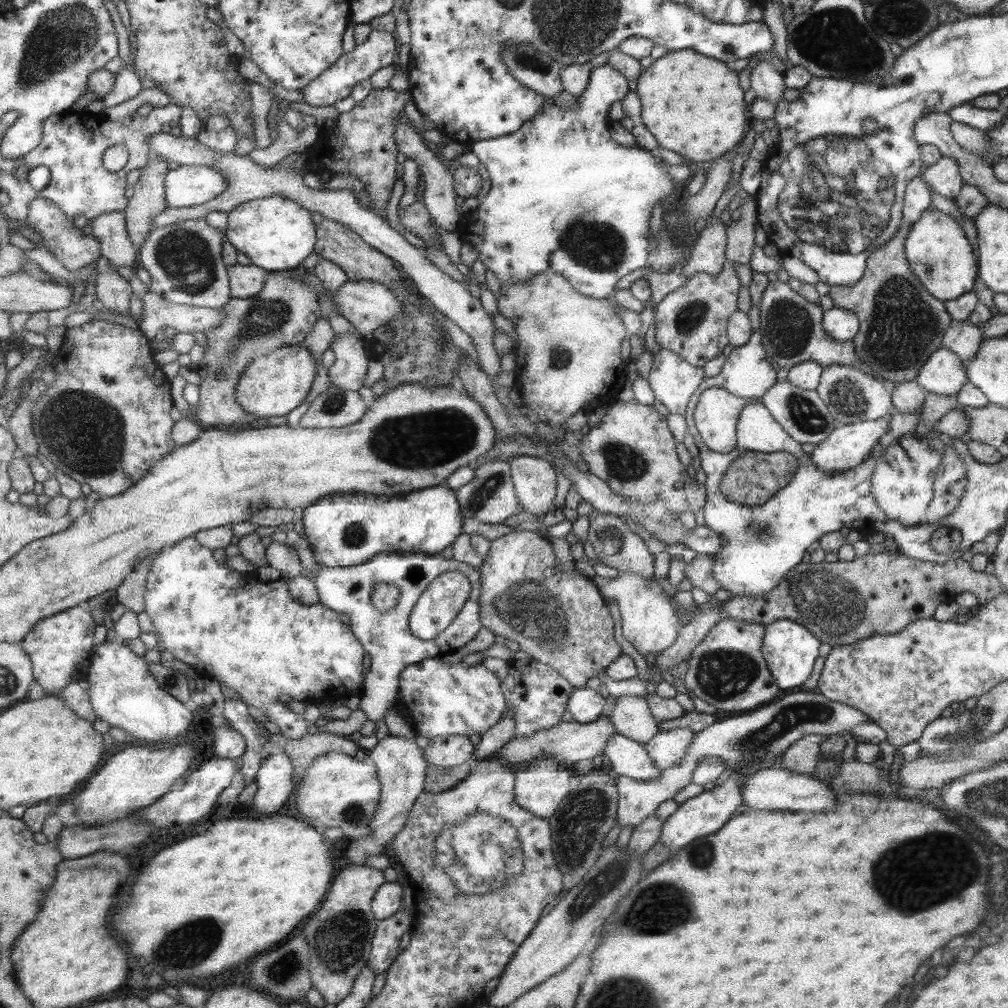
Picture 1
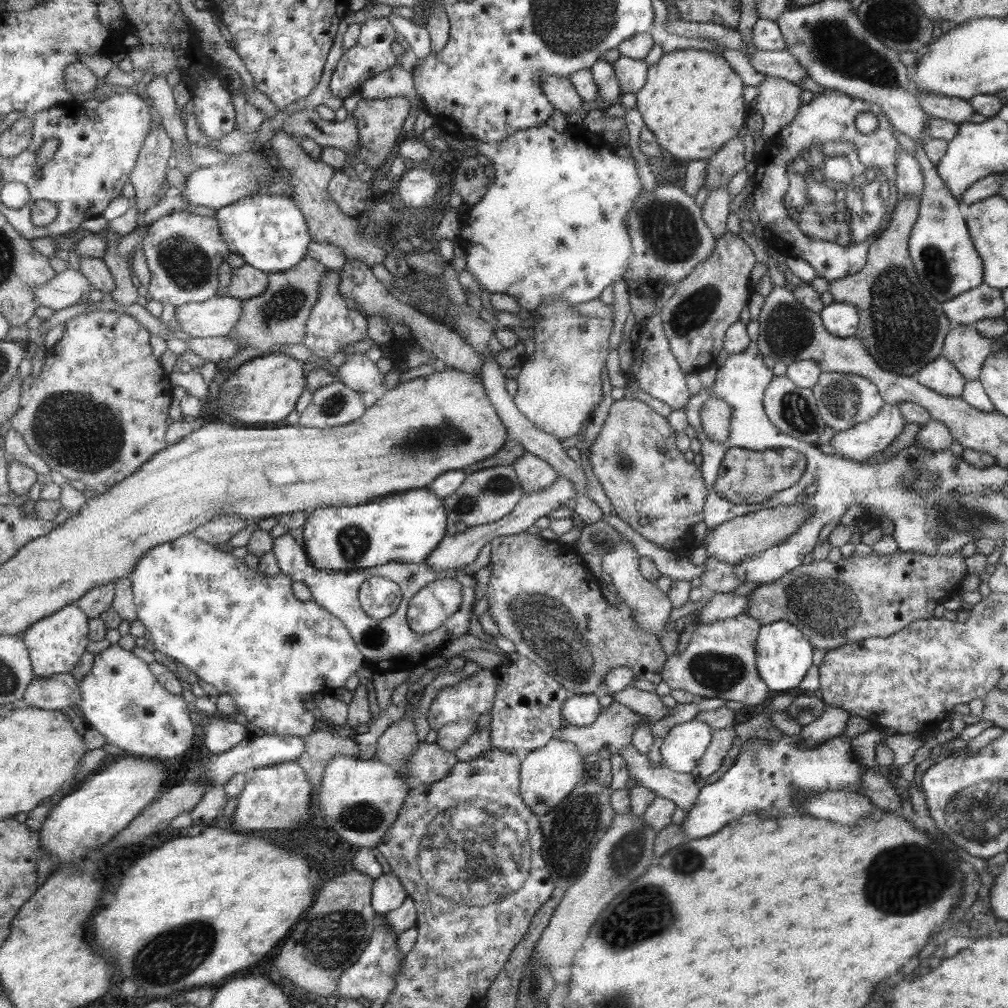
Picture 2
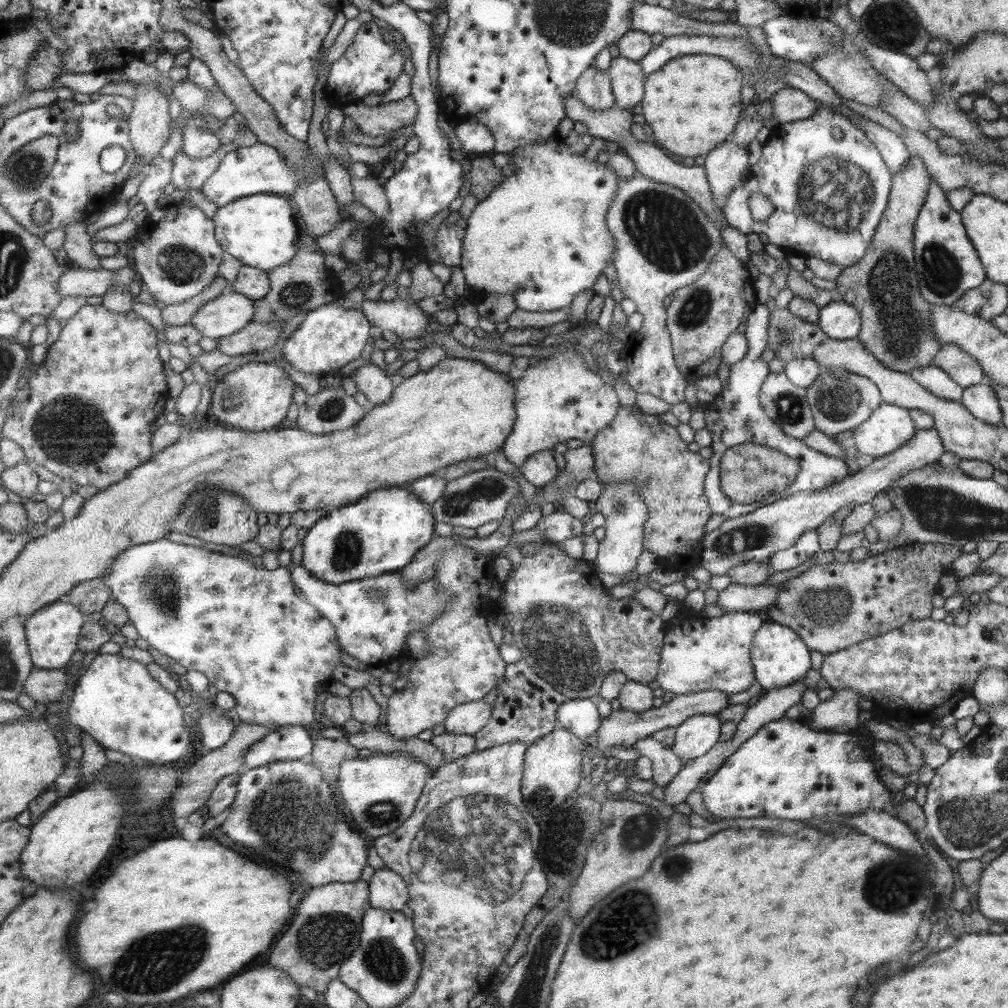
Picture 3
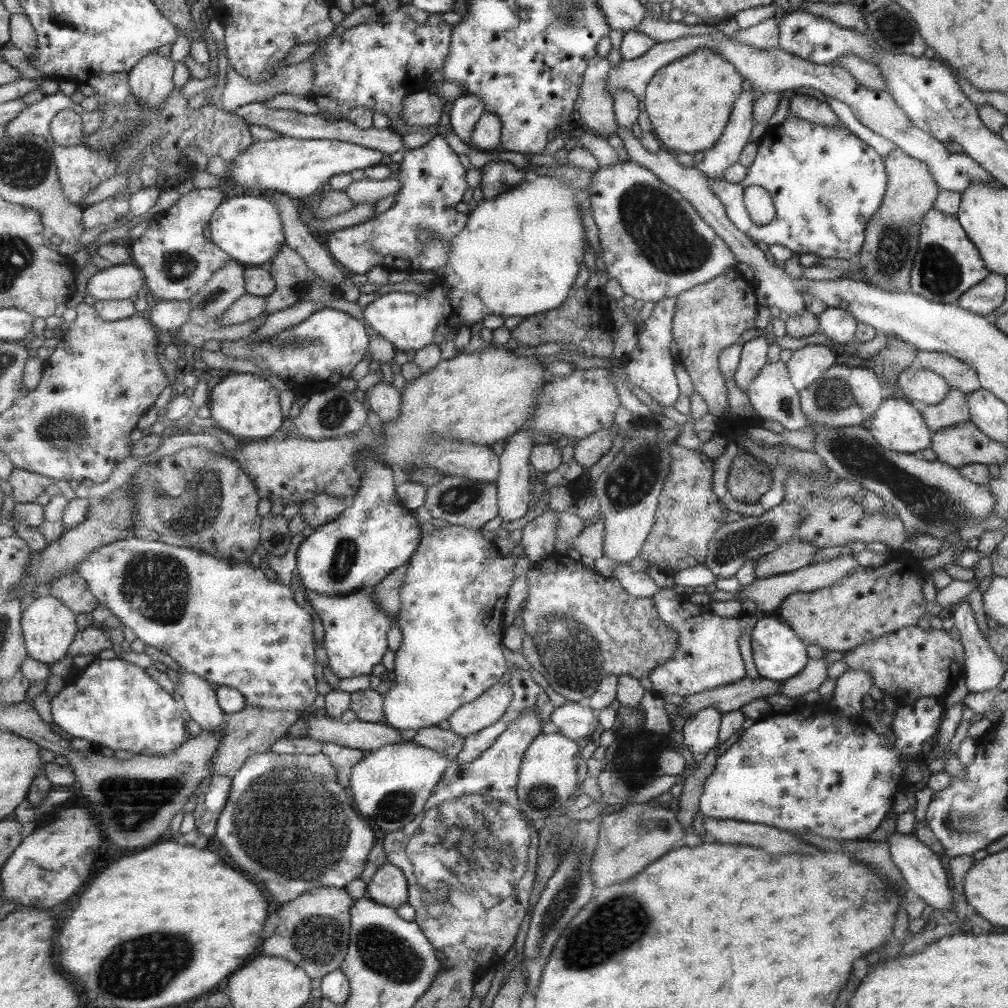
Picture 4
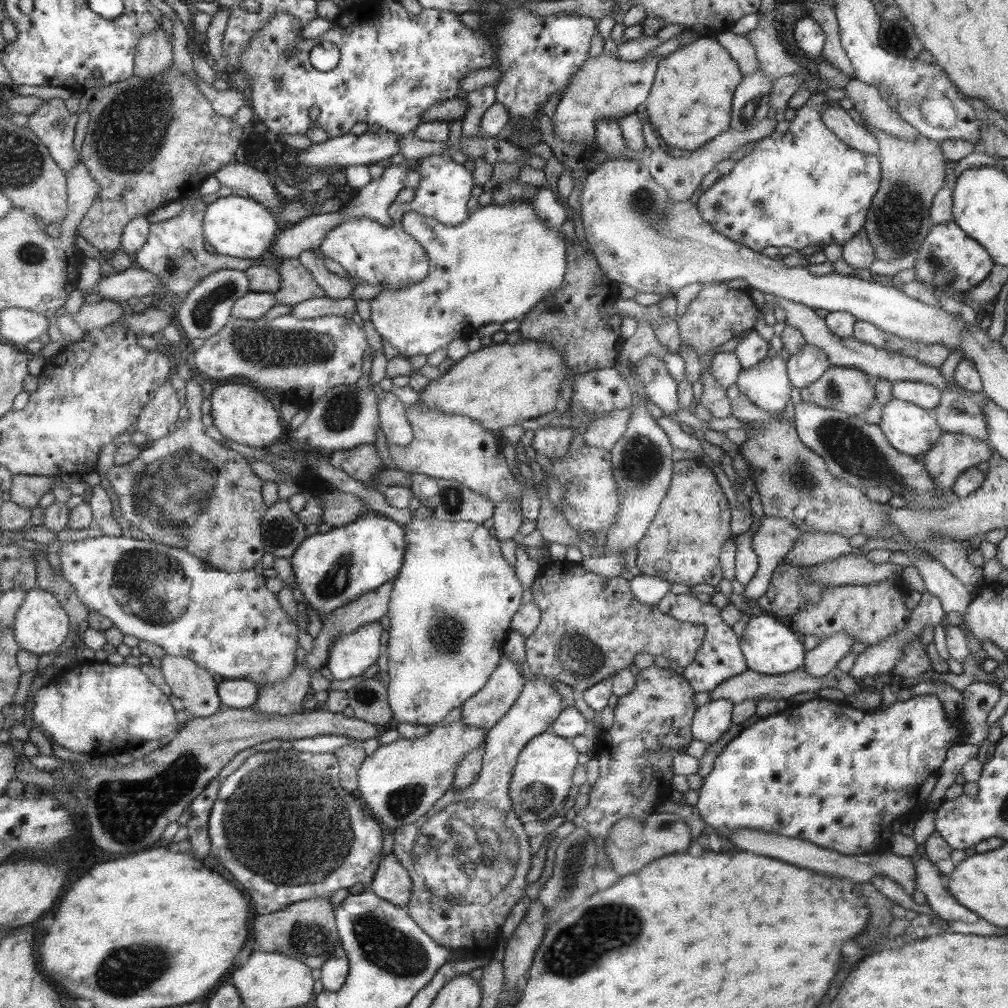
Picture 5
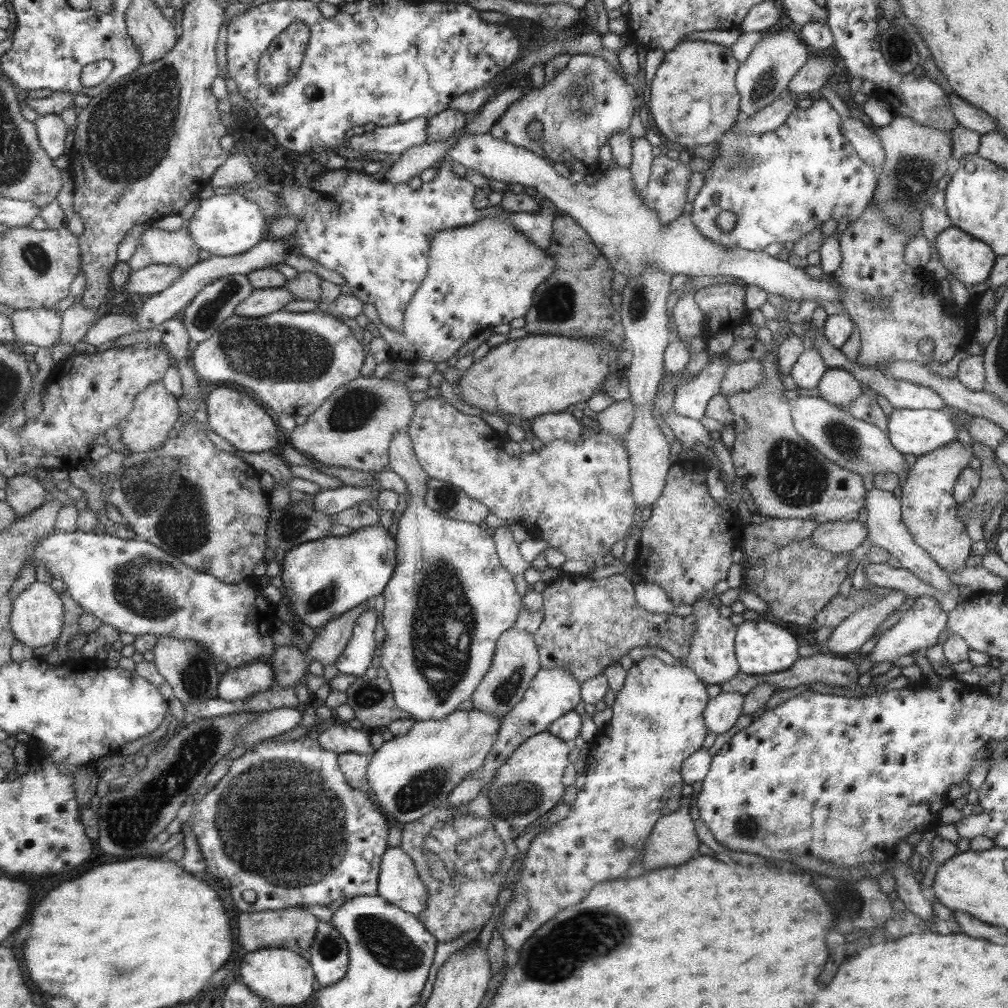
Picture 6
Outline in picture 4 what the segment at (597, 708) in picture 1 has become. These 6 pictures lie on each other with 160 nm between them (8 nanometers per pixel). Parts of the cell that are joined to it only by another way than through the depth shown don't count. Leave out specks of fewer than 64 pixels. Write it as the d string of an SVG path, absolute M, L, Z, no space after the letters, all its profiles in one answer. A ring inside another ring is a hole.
M566 700L551 713L549 722L556 726L559 734L570 737L570 740L581 741L595 730L598 723L595 713L591 707Z

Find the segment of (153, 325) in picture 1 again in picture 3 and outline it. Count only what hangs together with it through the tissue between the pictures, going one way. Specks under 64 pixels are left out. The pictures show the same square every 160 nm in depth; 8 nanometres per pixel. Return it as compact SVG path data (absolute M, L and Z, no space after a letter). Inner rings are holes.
M227 292L209 302L191 319L191 325L211 339L235 335L255 317L255 301L242 293Z

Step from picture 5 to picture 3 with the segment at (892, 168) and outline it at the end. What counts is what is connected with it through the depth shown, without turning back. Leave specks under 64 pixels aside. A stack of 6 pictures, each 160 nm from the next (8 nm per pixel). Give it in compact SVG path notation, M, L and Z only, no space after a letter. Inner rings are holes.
M910 157L900 172L893 175L886 210L875 229L869 250L858 263L842 270L832 292L834 296L838 295L840 301L853 305L861 314L862 328L856 340L861 341L885 368L895 372L909 373L915 368L926 367L933 363L934 356L941 350L941 345L931 332L931 324L927 322L930 320L930 305L919 293L913 253L914 224L929 190L928 176L926 165L919 157Z

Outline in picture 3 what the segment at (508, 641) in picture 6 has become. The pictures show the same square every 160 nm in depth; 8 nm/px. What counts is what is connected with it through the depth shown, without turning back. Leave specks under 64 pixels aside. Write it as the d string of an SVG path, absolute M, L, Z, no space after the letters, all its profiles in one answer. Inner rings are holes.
M482 699L458 704L450 710L443 724L444 732L454 735L473 735L481 731L487 719L490 718L493 708Z

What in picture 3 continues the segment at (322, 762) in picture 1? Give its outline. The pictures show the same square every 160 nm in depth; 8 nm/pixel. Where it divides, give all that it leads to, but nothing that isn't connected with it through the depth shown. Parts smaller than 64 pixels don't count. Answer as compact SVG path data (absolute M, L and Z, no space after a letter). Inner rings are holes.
M391 752L387 755L372 754L363 760L353 758L345 760L339 768L339 784L336 786L337 800L344 812L347 812L351 825L357 832L367 834L369 838L386 835L401 826L414 813L422 789L430 778L430 770L421 761L409 757L407 753Z

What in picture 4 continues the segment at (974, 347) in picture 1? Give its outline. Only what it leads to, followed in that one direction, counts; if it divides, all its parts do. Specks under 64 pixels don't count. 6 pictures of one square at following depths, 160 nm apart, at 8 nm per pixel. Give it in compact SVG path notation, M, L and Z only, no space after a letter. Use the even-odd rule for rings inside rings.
M918 350L915 366L938 373L950 388L955 388L960 393L967 394L981 388L974 369L948 354Z

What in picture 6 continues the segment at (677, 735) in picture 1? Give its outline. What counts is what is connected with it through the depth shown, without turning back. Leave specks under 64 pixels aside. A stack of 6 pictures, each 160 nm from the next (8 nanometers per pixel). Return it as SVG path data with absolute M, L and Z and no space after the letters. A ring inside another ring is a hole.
M739 692L719 693L707 698L703 717L708 734L721 735L742 714L743 695Z

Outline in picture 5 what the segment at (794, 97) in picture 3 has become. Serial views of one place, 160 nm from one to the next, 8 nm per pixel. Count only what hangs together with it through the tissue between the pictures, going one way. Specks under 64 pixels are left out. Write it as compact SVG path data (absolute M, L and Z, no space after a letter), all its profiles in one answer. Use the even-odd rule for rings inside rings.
M828 106L819 112L825 128L830 129L847 146L862 153L877 154L875 137L861 124L856 123L840 106Z

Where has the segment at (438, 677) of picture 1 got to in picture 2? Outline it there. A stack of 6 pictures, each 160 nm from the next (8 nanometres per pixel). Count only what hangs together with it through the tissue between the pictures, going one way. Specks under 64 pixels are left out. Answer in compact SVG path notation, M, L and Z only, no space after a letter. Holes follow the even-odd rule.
M480 669L451 686L437 690L435 698L429 704L427 713L430 730L436 731L446 724L453 724L468 718L476 720L480 714L484 714L493 707L497 688L498 679L494 673L489 669Z

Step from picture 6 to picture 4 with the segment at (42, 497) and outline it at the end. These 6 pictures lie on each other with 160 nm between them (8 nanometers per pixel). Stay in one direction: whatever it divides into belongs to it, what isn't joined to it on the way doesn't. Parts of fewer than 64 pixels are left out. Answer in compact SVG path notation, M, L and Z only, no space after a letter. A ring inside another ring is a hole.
M15 468L7 480L12 487L12 494L16 503L37 502L41 494L45 494L45 488L54 484L54 479L41 476L36 472Z

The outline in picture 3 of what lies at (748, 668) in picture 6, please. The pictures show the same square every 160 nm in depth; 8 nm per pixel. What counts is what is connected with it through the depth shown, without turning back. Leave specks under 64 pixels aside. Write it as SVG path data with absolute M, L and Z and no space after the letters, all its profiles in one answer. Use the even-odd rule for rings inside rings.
M770 621L763 623L751 643L750 651L751 664L754 664L755 669L755 682L766 691L797 683L809 670L809 650L806 643L798 633L787 628L787 625Z

